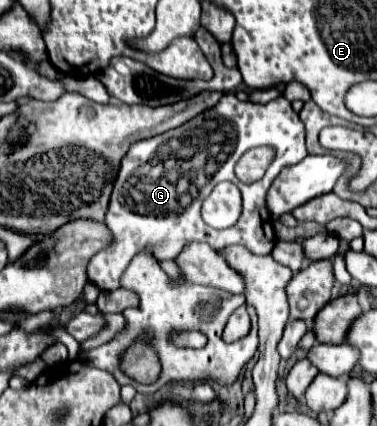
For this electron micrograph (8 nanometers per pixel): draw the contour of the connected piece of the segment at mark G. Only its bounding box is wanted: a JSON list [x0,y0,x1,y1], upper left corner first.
[87,92,307,292]

